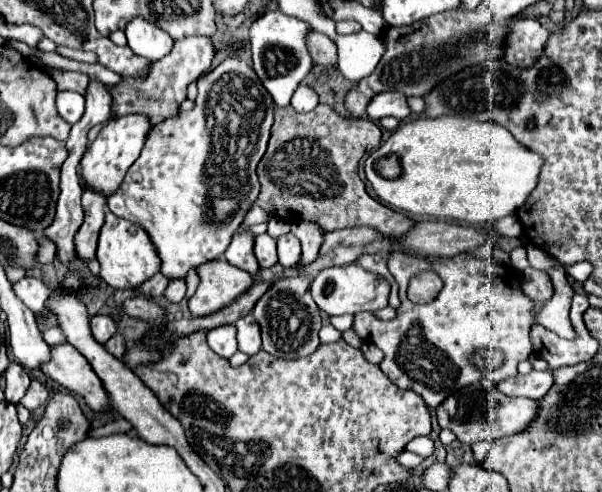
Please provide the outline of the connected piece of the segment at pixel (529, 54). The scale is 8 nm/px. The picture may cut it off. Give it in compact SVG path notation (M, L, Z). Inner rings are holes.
M515 19L505 45L505 61L527 69L543 55L551 31L533 19Z

